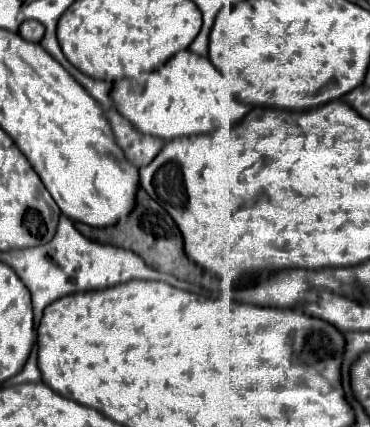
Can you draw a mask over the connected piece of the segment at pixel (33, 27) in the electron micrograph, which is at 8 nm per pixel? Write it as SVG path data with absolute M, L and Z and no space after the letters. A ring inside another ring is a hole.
M27 20L19 28L19 36L27 42L41 42L41 38L45 36L45 28L35 20Z

